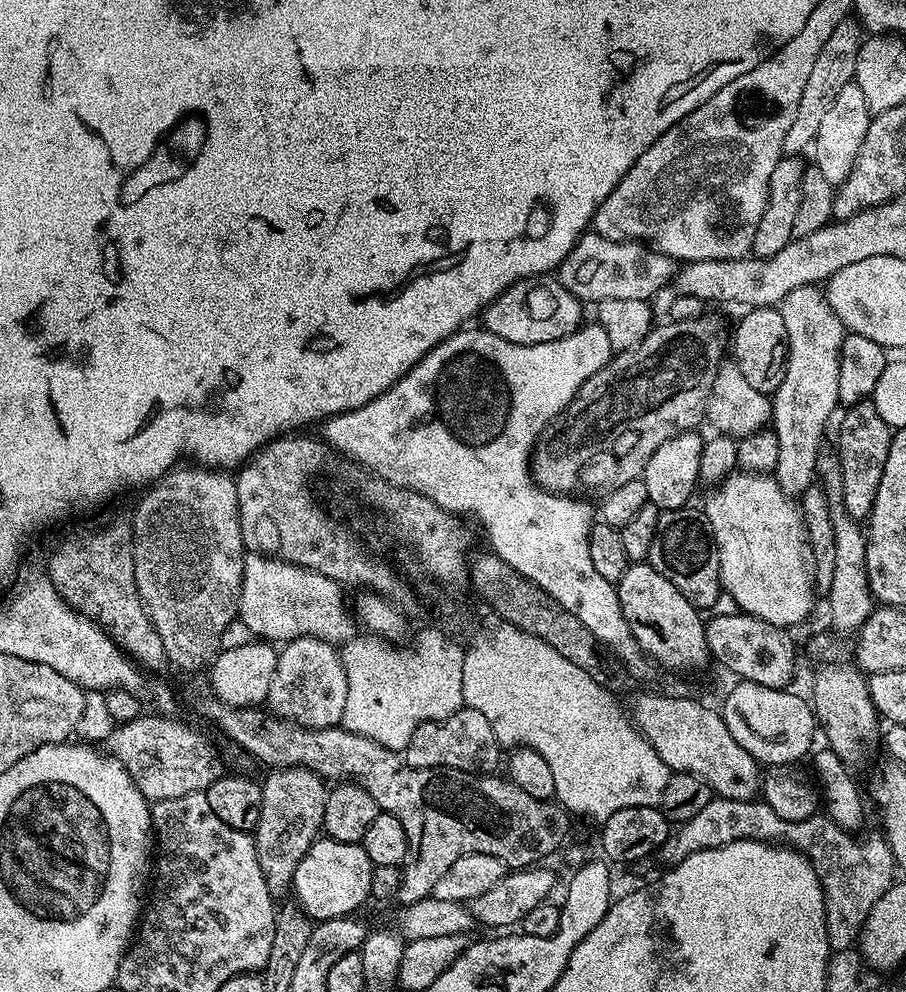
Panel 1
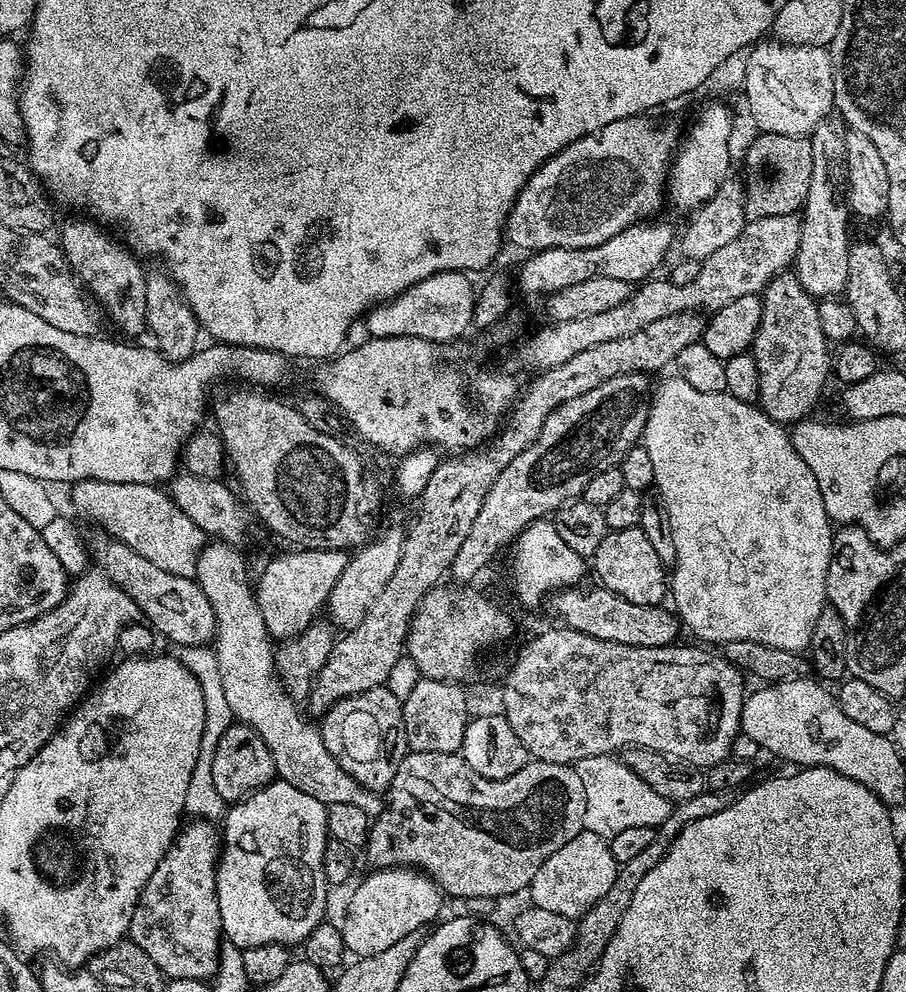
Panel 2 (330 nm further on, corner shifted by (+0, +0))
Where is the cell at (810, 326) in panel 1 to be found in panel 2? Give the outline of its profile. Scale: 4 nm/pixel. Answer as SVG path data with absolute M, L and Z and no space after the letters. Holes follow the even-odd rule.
M828 122L822 123L810 133L814 166L810 174L808 199L804 201L802 209L800 249L794 261L794 275L800 279L804 289L817 298L839 297L846 286L850 266L850 209L846 195L846 169L838 151L842 144L842 136L830 125Z

